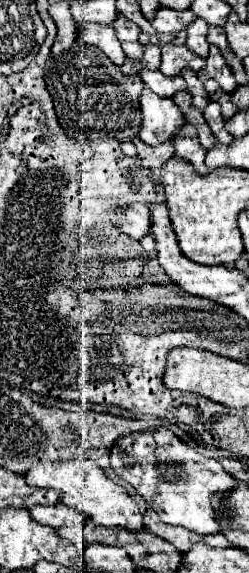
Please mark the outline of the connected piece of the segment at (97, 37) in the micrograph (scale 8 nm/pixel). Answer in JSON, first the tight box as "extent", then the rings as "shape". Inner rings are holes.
{"extent":[77,23,125,65],"shape":[[[83,23],[83,25],[77,25],[77,29],[79,29],[79,39],[81,41],[97,45],[115,65],[125,63],[125,53],[121,49],[121,43],[119,43],[111,25]]]}

